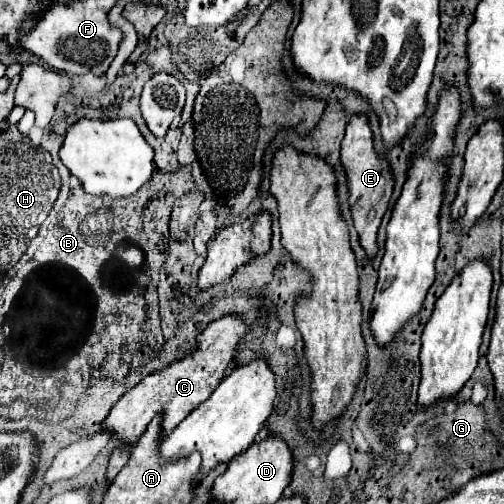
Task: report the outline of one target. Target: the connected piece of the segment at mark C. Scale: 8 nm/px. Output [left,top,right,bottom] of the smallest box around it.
[103,315,247,445]

